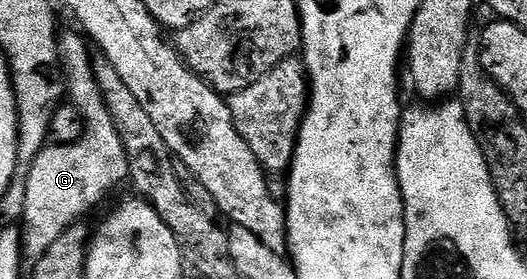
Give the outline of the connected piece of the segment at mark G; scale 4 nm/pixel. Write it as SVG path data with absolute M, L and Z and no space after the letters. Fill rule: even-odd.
M80 31L60 33L57 59L63 77L67 100L85 123L81 137L74 144L50 143L35 158L25 183L25 201L19 221L21 254L26 261L36 262L47 254L59 234L78 223L108 192L129 180L129 159L123 150L123 138L115 130L115 122L105 106L99 82L93 73L94 57L89 57L90 45Z

